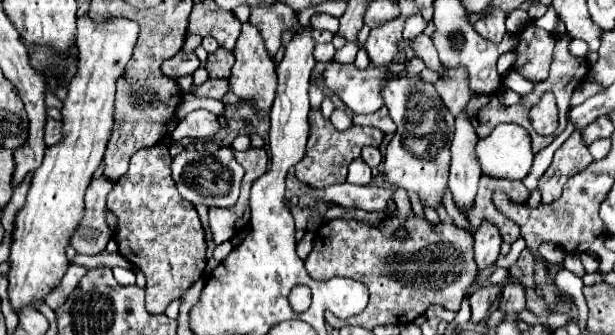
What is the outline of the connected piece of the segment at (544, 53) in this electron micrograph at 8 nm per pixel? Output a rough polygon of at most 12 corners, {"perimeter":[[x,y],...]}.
{"perimeter":[[529,22],[518,35],[514,69],[544,81],[556,39]]}

